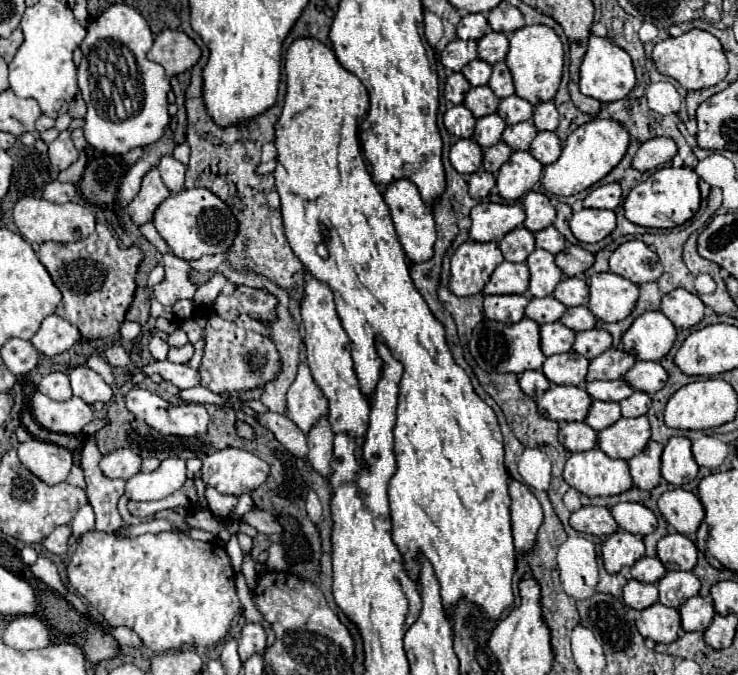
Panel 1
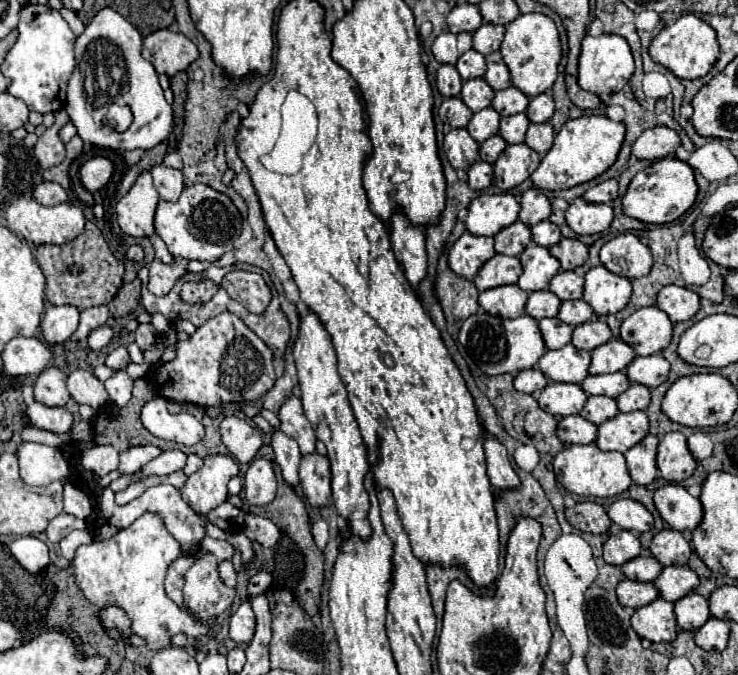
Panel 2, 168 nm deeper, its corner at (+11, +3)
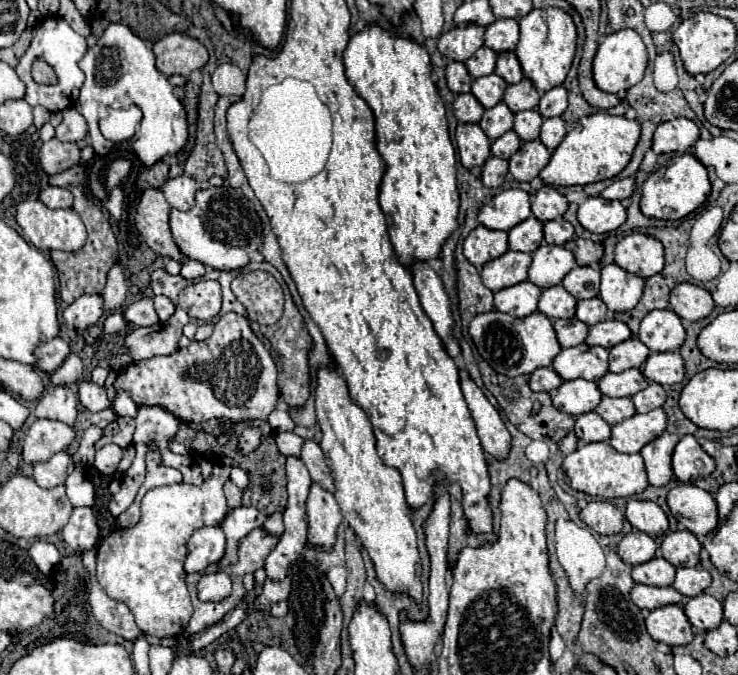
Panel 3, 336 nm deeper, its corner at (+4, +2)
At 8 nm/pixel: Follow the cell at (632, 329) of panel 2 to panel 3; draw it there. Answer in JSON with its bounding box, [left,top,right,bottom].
[638,310,686,352]

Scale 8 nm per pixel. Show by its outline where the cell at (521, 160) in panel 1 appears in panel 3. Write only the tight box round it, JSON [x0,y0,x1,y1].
[510,140,552,182]

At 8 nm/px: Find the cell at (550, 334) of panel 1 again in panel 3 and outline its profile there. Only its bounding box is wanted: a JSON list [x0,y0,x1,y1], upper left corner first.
[554,318,588,348]

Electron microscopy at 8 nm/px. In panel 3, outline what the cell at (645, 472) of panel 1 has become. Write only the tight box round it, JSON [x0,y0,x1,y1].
[640,432,678,486]

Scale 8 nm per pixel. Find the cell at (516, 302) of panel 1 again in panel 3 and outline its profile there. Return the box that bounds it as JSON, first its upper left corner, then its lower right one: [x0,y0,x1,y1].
[494,280,542,318]

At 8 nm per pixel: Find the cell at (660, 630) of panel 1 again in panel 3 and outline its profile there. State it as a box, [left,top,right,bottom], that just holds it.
[646,606,694,646]

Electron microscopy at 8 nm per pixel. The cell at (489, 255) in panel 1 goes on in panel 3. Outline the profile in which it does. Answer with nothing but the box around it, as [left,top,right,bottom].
[464,226,508,270]

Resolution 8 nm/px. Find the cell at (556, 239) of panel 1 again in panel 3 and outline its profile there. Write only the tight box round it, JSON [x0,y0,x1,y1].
[544,218,574,244]

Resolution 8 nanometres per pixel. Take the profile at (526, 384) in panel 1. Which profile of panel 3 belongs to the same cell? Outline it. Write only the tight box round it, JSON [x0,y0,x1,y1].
[530,366,564,392]

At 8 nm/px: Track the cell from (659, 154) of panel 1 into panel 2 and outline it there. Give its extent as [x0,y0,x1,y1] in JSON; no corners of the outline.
[631,127,679,159]

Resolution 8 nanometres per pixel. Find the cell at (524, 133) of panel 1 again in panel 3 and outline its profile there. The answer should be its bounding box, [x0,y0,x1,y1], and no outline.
[514,110,544,140]

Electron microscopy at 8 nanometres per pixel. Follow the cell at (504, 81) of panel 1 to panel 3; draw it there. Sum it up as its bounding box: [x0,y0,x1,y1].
[496,52,524,84]

